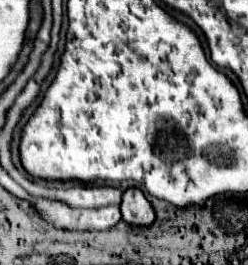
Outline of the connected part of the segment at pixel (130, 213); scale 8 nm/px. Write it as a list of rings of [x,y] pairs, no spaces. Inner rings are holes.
[[[127,188],[121,200],[123,220],[137,226],[149,226],[155,220],[155,212],[139,188]]]

